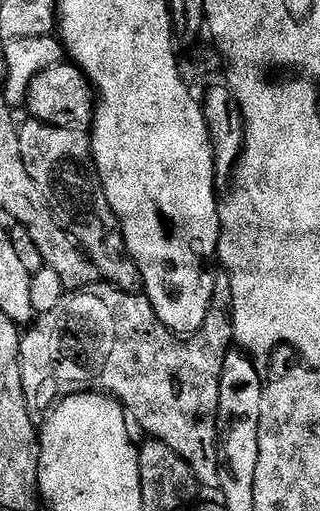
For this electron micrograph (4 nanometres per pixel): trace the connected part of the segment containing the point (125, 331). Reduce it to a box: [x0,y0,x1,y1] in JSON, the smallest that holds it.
[18,282,235,488]

